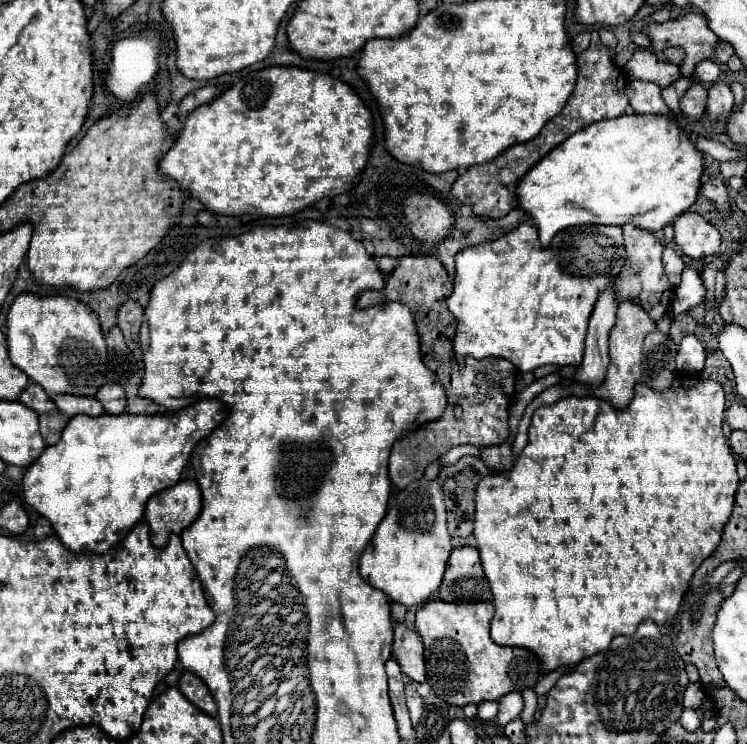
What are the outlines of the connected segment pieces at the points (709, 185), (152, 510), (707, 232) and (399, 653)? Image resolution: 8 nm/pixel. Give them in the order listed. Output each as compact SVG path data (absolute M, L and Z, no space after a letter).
M710 177L708 181L702 183L700 195L704 195L704 197L710 199L710 201L714 201L714 203L718 205L718 209L722 211L724 217L728 215L728 203L726 203L726 201L728 201L728 189L726 189L724 181L720 181L720 179L716 179L716 177Z
M178 481L174 487L152 495L144 511L152 545L164 547L170 533L180 535L200 515L200 507L202 495L196 481Z
M686 211L674 221L674 241L682 255L690 259L702 259L714 255L720 247L718 229L696 211Z
M404 623L394 625L394 643L392 643L392 657L402 667L402 673L412 681L424 681L424 649L422 639L416 631L408 629Z

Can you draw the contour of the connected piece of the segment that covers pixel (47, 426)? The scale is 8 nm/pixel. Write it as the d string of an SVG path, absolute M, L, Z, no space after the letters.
M50 411L50 413L44 413L38 417L40 419L40 433L46 441L46 445L52 445L60 439L60 433L68 421L66 415L62 415L60 411Z

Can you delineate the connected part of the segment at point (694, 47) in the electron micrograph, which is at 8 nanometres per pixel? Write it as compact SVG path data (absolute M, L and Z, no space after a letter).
M686 13L676 21L650 25L646 29L646 35L652 39L652 47L656 51L662 51L664 47L682 47L686 51L682 75L688 79L692 77L692 71L700 61L714 57L720 41L710 31L708 21L700 13Z

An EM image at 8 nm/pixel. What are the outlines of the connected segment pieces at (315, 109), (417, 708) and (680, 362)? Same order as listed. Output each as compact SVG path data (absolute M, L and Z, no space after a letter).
M280 65L248 73L212 103L194 109L178 141L162 157L160 171L214 213L280 217L294 215L324 197L350 191L366 167L370 145L372 113L348 83L328 73Z
M406 687L406 705L408 705L408 711L410 711L412 725L416 727L416 723L420 721L422 709L424 709L424 701L422 701L422 697L412 687Z
M686 335L678 347L676 355L676 369L688 373L700 373L704 367L706 351L702 341L696 335Z

